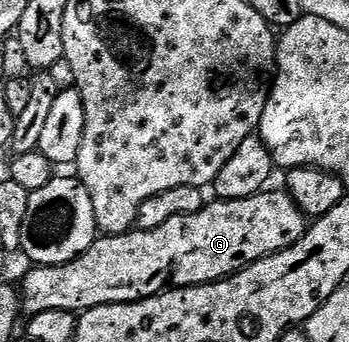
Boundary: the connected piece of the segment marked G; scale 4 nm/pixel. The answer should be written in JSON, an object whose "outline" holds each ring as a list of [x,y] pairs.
{"outline":[[[280,192],[280,194],[271,193],[254,194],[245,200],[229,200],[228,202],[211,200],[204,204],[201,212],[193,212],[185,216],[173,216],[173,220],[168,220],[166,224],[161,224],[161,228],[153,228],[152,230],[132,228],[125,234],[96,237],[95,243],[77,260],[73,260],[72,262],[66,262],[60,266],[35,266],[24,276],[23,286],[21,285],[22,313],[30,316],[37,312],[53,312],[54,310],[82,312],[84,310],[92,310],[98,306],[112,306],[113,304],[121,304],[122,302],[139,302],[142,298],[151,298],[155,294],[163,293],[164,290],[172,285],[171,277],[175,277],[174,285],[176,287],[200,286],[201,284],[209,284],[210,282],[219,282],[223,278],[230,278],[232,274],[241,272],[246,266],[252,266],[262,258],[267,258],[271,254],[280,254],[282,250],[287,250],[293,244],[297,244],[297,240],[301,240],[307,234],[309,219],[306,214],[301,212],[301,208],[297,208],[297,204],[291,199],[290,194],[286,192]]]}

